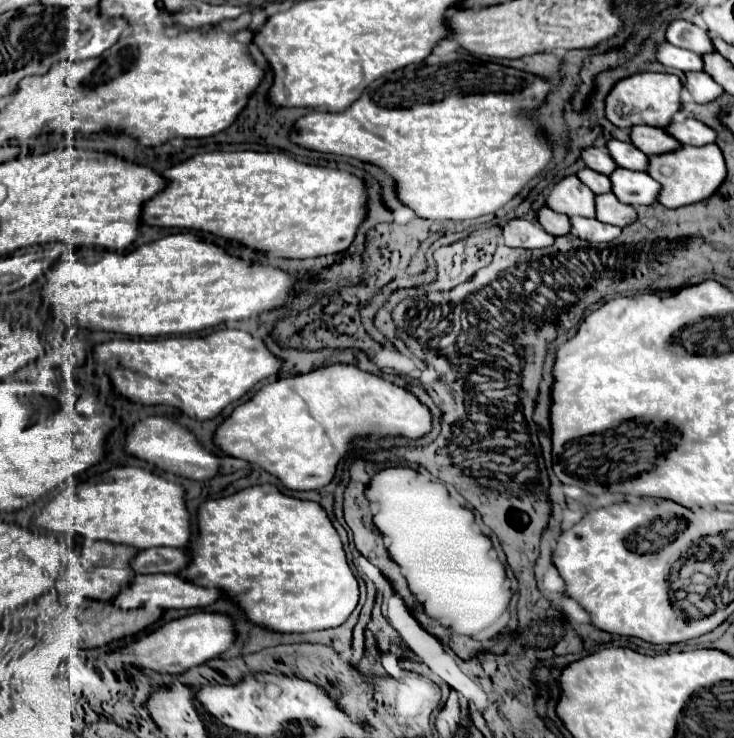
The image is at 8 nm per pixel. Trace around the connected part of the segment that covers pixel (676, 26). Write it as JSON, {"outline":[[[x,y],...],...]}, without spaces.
{"outline":[[[673,21],[667,29],[667,41],[673,43],[675,47],[689,49],[697,55],[707,55],[715,51],[715,45],[709,37],[707,29],[701,29],[689,21]]]}

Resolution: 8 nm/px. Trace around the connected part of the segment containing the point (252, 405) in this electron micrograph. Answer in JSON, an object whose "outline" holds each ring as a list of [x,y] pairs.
{"outline":[[[337,363],[331,367],[315,369],[305,375],[277,379],[265,385],[247,403],[239,405],[215,431],[215,443],[233,457],[247,459],[249,463],[273,473],[283,485],[295,491],[321,489],[333,481],[339,461],[345,457],[353,439],[387,439],[405,437],[409,441],[423,439],[433,429],[431,409],[415,397],[407,387],[395,385],[381,375],[365,373],[357,365]]]}

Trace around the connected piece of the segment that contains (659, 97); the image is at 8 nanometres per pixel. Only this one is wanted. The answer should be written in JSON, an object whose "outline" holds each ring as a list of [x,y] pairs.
{"outline":[[[637,73],[621,79],[607,95],[607,119],[621,129],[631,129],[633,125],[641,123],[653,127],[667,127],[673,115],[681,109],[681,89],[681,79],[667,73]]]}

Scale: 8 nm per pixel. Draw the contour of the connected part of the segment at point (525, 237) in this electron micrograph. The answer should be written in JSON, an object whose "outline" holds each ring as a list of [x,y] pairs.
{"outline":[[[511,219],[503,227],[503,243],[507,247],[541,249],[541,247],[551,247],[555,243],[555,237],[549,235],[539,223],[527,219]]]}

